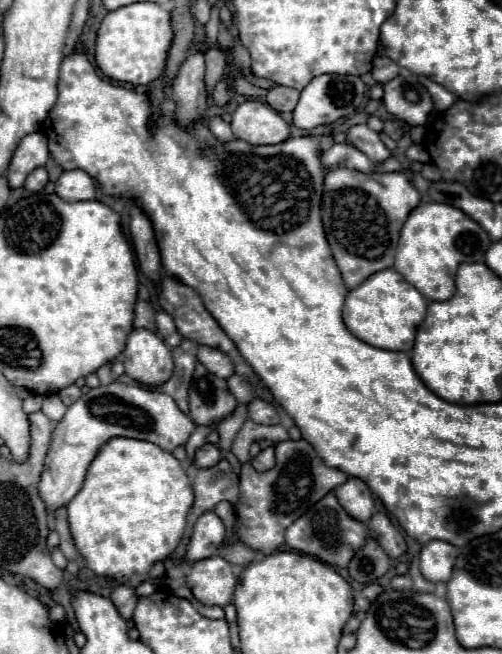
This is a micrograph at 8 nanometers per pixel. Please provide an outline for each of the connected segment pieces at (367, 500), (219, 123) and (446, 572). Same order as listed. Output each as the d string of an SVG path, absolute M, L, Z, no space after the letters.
M349 477L345 483L335 487L335 493L351 517L357 517L363 523L369 521L369 517L373 515L375 501L373 501L371 489L369 489L369 485L365 485L365 481L361 481L357 477Z
M219 115L211 117L211 121L209 121L209 129L213 129L213 133L215 133L221 141L231 141L231 139L233 139L233 133L231 133L229 123L225 123Z
M431 541L421 549L419 567L427 581L431 583L447 583L453 573L453 563L457 557L457 549L445 541Z

